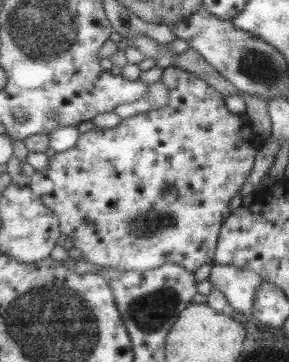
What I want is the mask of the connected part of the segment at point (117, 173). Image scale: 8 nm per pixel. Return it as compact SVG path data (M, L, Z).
M172 65L163 68L160 82L166 84L169 99L164 107L137 113L129 118L121 118L118 125L113 128L94 127L80 133L76 143L70 149L55 152L52 157L47 159L44 167L35 170L28 178L28 186L32 195L53 212L57 217L60 233L72 243L74 249L80 251L81 260L92 266L142 271L154 269L164 264L176 264L194 272L201 265L212 263L220 226L231 211L228 208L230 198L240 190L242 183L249 177L255 153L263 142L252 131L246 116L230 113L223 102L223 95L211 88L203 79L198 79L194 74L182 71Z

